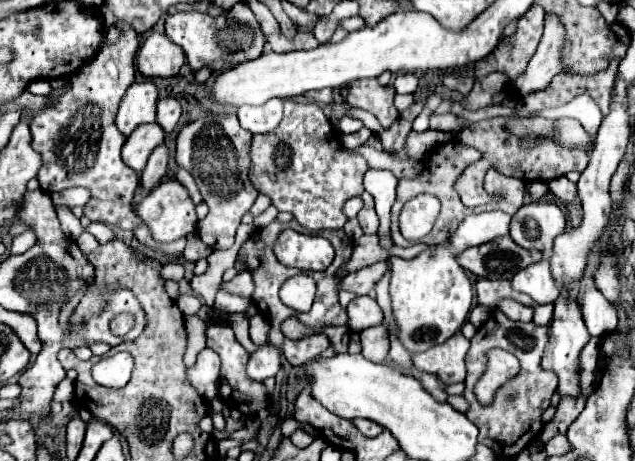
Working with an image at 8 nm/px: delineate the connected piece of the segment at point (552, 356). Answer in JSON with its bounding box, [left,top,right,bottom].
[543,283,591,395]

